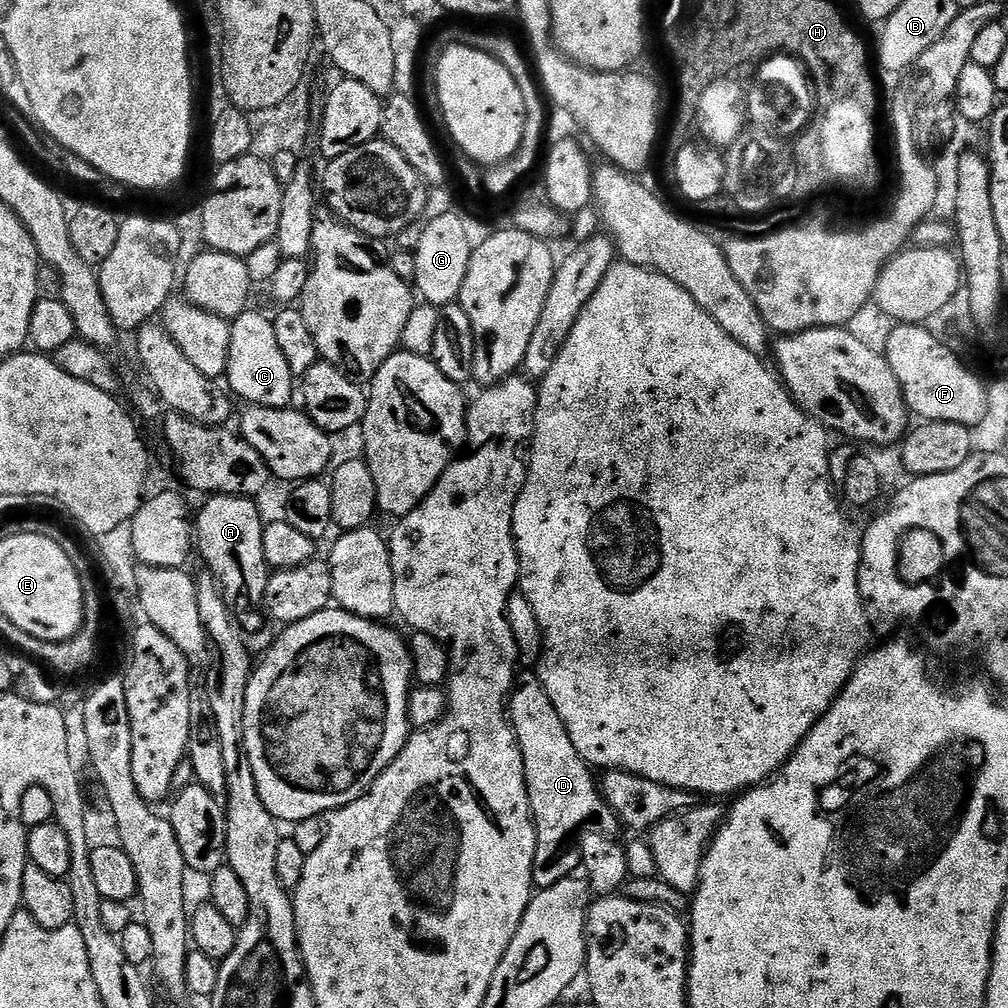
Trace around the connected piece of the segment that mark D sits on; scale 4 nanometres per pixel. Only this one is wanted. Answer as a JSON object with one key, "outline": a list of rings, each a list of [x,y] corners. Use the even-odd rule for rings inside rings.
{"outline":[[[538,678],[532,680],[522,679],[515,685],[514,691],[506,704],[509,720],[512,721],[512,729],[520,743],[522,750],[522,762],[526,774],[526,790],[530,798],[530,810],[532,822],[536,825],[536,853],[534,854],[534,866],[532,867],[532,882],[537,889],[549,888],[558,882],[569,879],[572,864],[568,861],[567,840],[577,835],[581,830],[595,822],[603,831],[612,834],[618,828],[618,821],[610,806],[600,793],[600,785],[593,769],[584,761],[582,754],[574,750],[574,742],[566,734],[566,726],[562,718],[558,718],[558,710],[554,710],[554,702],[550,702],[550,694],[542,686]]]}

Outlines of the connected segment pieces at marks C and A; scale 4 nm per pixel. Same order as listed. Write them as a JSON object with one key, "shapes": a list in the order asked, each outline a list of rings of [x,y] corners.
{"shapes":[[[[249,310],[231,321],[230,358],[226,384],[233,397],[244,399],[245,405],[261,404],[267,408],[286,408],[293,403],[292,383],[294,377],[282,349],[278,346],[278,338],[274,335],[274,326],[269,317]]],[[[219,494],[209,495],[205,500],[208,501],[205,502],[200,517],[197,515],[194,520],[194,544],[198,549],[198,556],[200,552],[208,567],[205,569],[220,585],[220,593],[224,596],[233,620],[240,626],[244,643],[252,650],[267,650],[271,648],[274,639],[274,624],[262,611],[270,569],[262,550],[265,521],[260,520],[260,512],[256,509],[257,501],[247,496]]]]}

